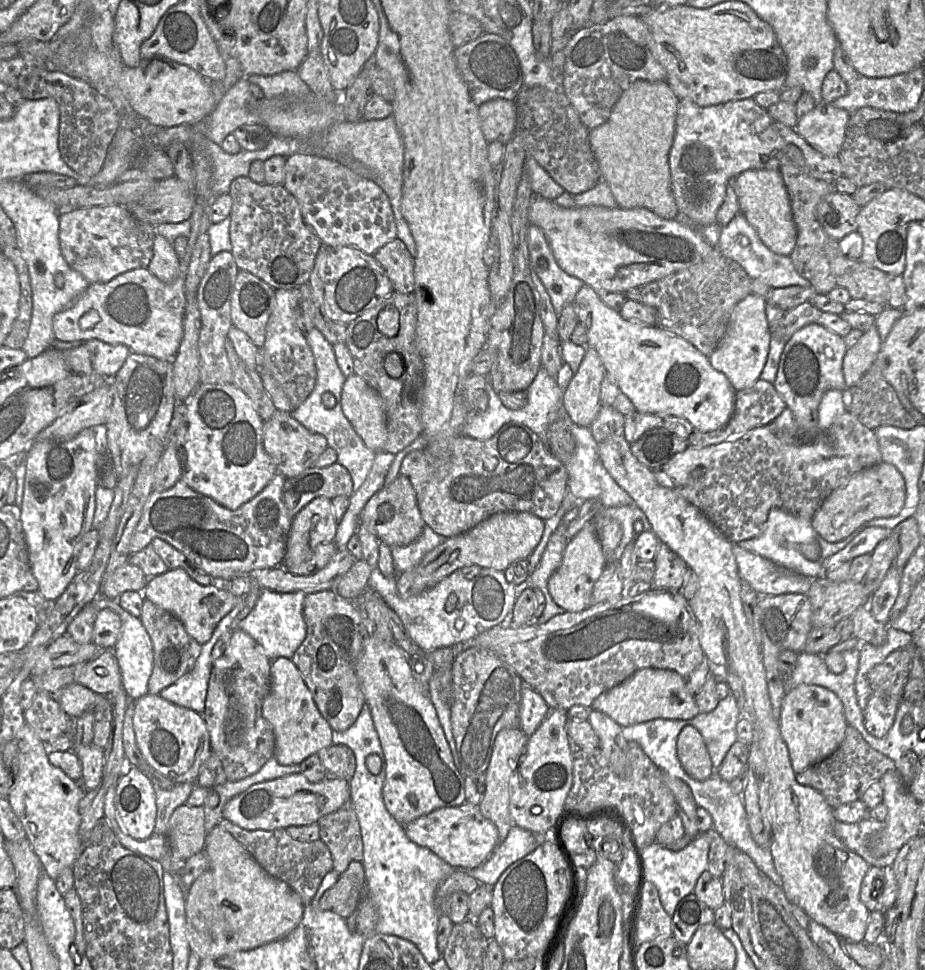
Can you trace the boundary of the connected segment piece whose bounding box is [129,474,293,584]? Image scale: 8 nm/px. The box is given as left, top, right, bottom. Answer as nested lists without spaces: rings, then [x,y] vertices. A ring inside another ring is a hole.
[[[277,474],[258,495],[237,510],[229,510],[221,506],[213,499],[191,489],[181,479],[166,491],[152,491],[143,506],[141,518],[131,537],[130,555],[143,550],[154,539],[159,538],[180,551],[199,570],[219,584],[228,583],[233,578],[247,575],[255,569],[281,566],[293,519],[283,501],[285,480],[284,476]]]

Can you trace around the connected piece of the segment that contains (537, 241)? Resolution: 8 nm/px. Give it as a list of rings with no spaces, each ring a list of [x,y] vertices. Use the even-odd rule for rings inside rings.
[[[529,225],[528,243],[531,267],[544,284],[558,316],[568,304],[574,302],[585,283],[566,273],[557,263],[543,230]]]

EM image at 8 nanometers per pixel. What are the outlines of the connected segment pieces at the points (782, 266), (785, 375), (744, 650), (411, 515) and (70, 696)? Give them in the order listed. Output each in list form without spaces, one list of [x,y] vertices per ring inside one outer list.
[[[740,213],[722,227],[718,249],[724,256],[737,262],[752,280],[757,279],[771,288],[812,287],[807,279],[798,274],[790,256],[776,254],[767,248],[755,229]]]
[[[808,324],[787,341],[781,354],[774,387],[794,416],[798,441],[807,442],[819,433],[818,408],[828,390],[844,391],[843,358],[847,351],[844,339],[819,324]]]
[[[614,435],[598,444],[601,461],[616,481],[634,500],[646,515],[652,531],[661,543],[666,544],[687,564],[689,571],[698,579],[698,589],[689,604],[700,627],[700,644],[705,656],[717,666],[712,673],[716,681],[724,682],[726,671],[737,674],[743,681],[746,704],[744,711],[748,720],[757,730],[757,740],[764,752],[770,781],[770,805],[772,837],[769,850],[787,899],[802,908],[813,920],[825,926],[839,938],[852,942],[862,942],[866,933],[870,911],[860,900],[862,881],[869,871],[869,865],[861,856],[851,851],[834,833],[836,819],[833,808],[823,795],[796,780],[786,743],[780,733],[780,723],[772,714],[761,648],[757,645],[741,600],[741,577],[733,553],[733,542],[726,538],[713,523],[695,506],[672,489],[663,487],[656,481],[654,472],[641,464],[632,454],[630,443],[624,435]]]
[[[399,474],[390,485],[383,486],[363,508],[359,525],[374,534],[380,543],[390,547],[406,546],[414,542],[421,535],[426,523],[421,517],[416,493],[410,480]]]
[[[74,682],[62,689],[57,702],[70,717],[78,718],[86,711],[94,711],[104,698],[111,698],[111,696],[93,692]]]

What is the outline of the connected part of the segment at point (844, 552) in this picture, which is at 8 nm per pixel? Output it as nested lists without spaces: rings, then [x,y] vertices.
[[[871,526],[864,529],[843,549],[825,559],[823,562],[824,572],[840,566],[842,563],[852,561],[863,554],[872,554],[877,544],[888,536],[889,531],[882,527]]]

